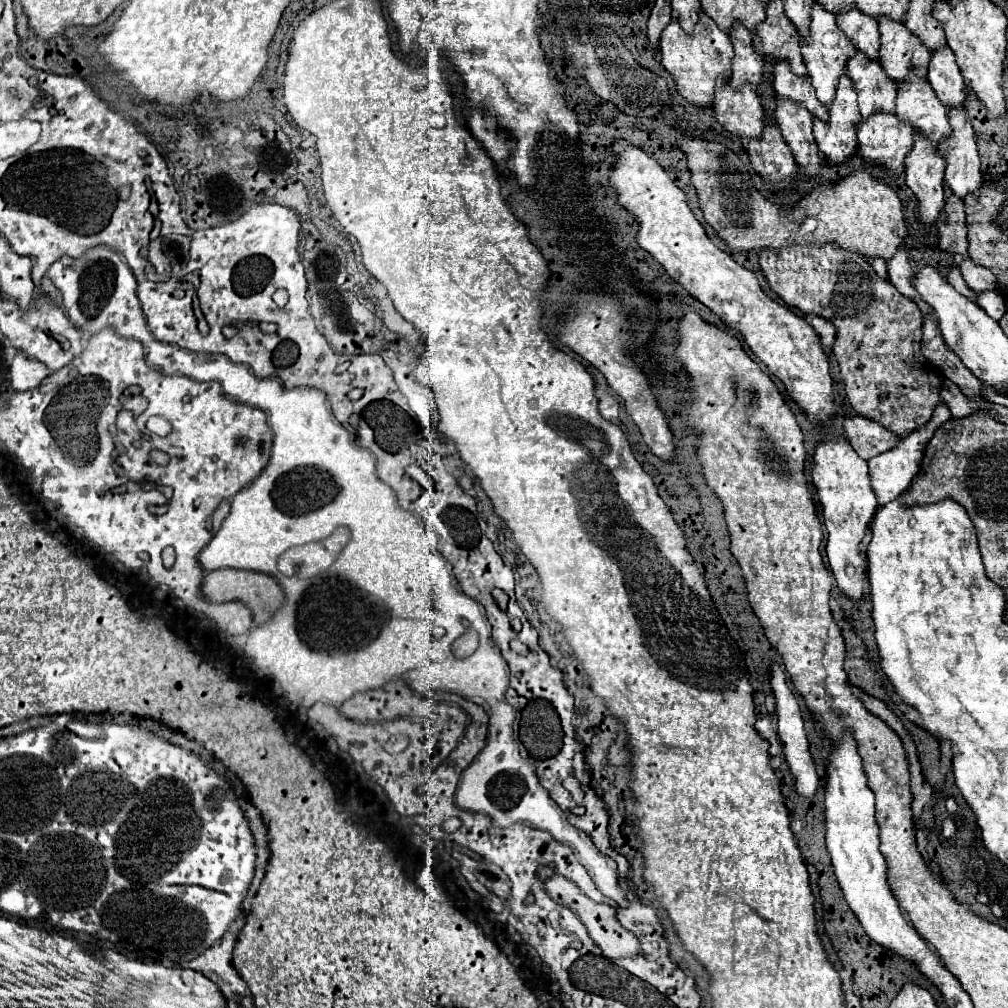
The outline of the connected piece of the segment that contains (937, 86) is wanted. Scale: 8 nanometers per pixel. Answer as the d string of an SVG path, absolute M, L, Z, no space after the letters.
M948 46L932 54L928 82L930 86L934 86L934 94L938 94L938 100L946 108L964 108L966 94L968 94L966 84L956 66L954 54Z

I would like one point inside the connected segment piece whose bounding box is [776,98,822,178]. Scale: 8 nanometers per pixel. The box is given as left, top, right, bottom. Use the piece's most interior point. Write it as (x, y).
(795, 123)

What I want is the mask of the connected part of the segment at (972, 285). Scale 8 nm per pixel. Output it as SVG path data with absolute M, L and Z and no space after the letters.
M970 258L962 260L960 264L960 272L968 284L970 290L974 292L984 292L984 290L998 290L998 282L994 278L994 274L986 268L982 270L980 266L976 266Z

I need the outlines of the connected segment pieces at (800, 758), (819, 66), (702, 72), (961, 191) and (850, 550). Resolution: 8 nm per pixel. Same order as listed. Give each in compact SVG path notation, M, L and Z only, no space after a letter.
M772 666L772 680L770 680L770 686L772 686L772 692L774 692L774 698L776 698L776 714L778 714L778 734L784 742L784 754L786 754L786 760L790 764L790 770L796 778L796 792L802 794L802 796L814 796L816 788L818 788L818 774L816 774L816 766L814 766L814 760L808 752L808 740L806 740L806 732L804 732L804 720L802 720L802 712L800 712L800 706L798 706L798 700L796 696L792 694L792 690L788 688L786 684L786 676L782 672L780 666Z
M814 2L812 6L812 24L810 24L810 40L802 40L802 58L806 62L808 68L808 76L812 78L812 86L816 90L818 100L822 102L822 106L830 108L830 102L834 100L836 94L836 86L838 86L838 78L842 76L842 70L846 70L846 62L850 60L850 54L854 54L854 46L850 44L850 40L842 34L842 30L838 30L834 16L824 10L822 6L818 6Z
M700 12L700 20L692 36L684 34L684 30L678 26L678 20L672 18L672 22L662 32L660 48L662 48L660 64L672 74L676 92L696 108L710 108L714 102L716 80L726 78L726 74L732 72L730 62L734 50L730 38L714 24L714 20L710 20L704 12Z
M950 110L948 120L952 134L940 146L940 154L946 160L944 184L962 200L968 194L978 196L978 188L982 188L982 174L972 124L966 110Z
M826 440L816 448L812 478L820 496L822 516L828 530L828 542L826 542L828 564L832 568L838 588L852 602L858 602L864 598L864 582L868 580L866 578L868 562L866 558L860 556L858 546L878 508L878 502L870 488L868 462L862 460L846 440Z

